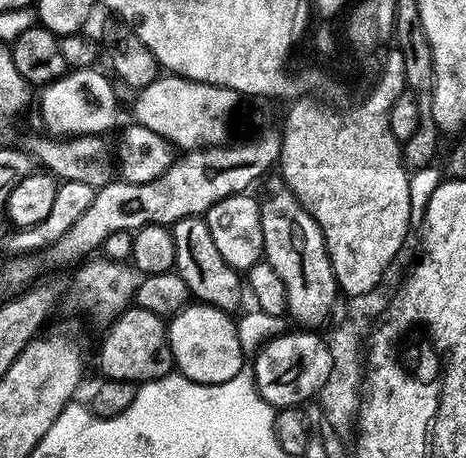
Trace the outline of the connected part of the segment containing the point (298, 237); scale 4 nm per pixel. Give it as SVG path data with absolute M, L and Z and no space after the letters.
M267 178L266 196L261 196L260 225L264 229L264 259L265 262L280 273L280 281L284 281L284 289L288 293L286 310L289 318L295 319L295 324L306 329L318 329L318 326L330 315L334 307L334 298L339 298L338 282L334 279L334 270L330 264L330 258L324 245L324 237L316 225L316 221L300 205L300 201L294 196L281 178Z

